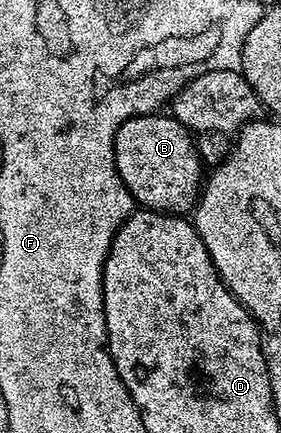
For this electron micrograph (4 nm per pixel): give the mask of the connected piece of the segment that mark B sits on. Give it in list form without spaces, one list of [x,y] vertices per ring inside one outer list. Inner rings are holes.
[[[157,112],[126,120],[116,133],[114,160],[116,171],[122,176],[126,188],[132,193],[133,203],[139,204],[145,210],[159,210],[161,214],[184,216],[195,211],[202,189],[202,174],[200,178],[202,163],[196,151],[193,131],[187,130],[176,118],[164,112]]]

